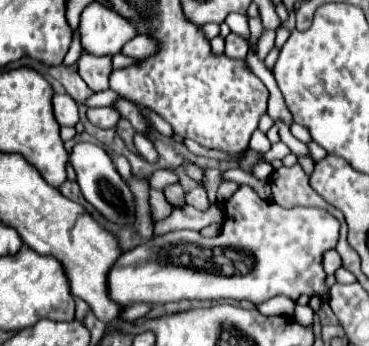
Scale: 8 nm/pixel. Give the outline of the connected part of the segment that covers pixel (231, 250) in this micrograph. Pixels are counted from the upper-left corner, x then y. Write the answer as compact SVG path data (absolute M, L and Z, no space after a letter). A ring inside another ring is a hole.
M240 185L238 191L225 202L224 208L227 219L218 237L204 239L198 231L170 231L166 235L154 235L152 239L142 241L138 247L122 253L108 271L108 297L124 307L132 303L168 303L180 299L246 299L258 305L276 295L284 295L296 301L302 293L318 293L324 301L328 301L328 289L324 287L326 273L322 269L322 253L336 247L340 229L340 223L328 211L314 207L284 209L276 203L261 199L250 185Z

